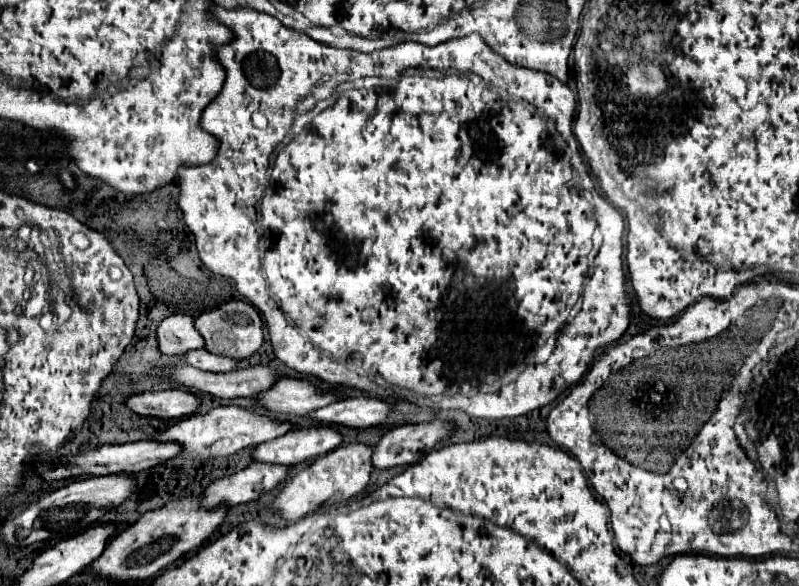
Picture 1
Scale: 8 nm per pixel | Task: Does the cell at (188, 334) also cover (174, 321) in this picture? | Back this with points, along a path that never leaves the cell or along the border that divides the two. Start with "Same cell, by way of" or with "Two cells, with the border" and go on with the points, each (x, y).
Same cell, by way of (177, 332)

